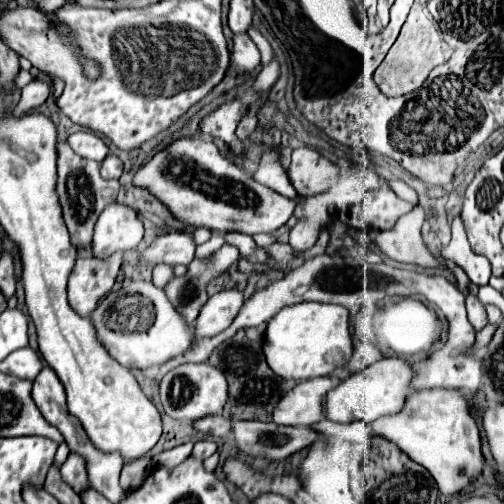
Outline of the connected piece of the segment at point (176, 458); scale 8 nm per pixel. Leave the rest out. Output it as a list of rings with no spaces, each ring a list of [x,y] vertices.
[[[182,444],[182,446],[176,446],[172,450],[166,450],[166,452],[160,452],[152,458],[152,464],[154,466],[164,466],[164,468],[174,468],[178,466],[180,462],[184,462],[192,452],[192,444]]]

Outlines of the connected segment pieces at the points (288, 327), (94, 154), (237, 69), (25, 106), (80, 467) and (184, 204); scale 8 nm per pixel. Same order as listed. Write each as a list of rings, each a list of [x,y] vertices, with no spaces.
[[[300,302],[282,308],[270,318],[264,332],[264,356],[270,370],[280,378],[290,380],[310,380],[318,376],[328,376],[332,370],[342,368],[352,352],[352,334],[348,324],[348,310],[338,304],[316,304]]]
[[[76,132],[76,134],[70,134],[68,136],[68,144],[70,148],[78,154],[78,156],[84,156],[88,160],[96,160],[96,162],[102,162],[108,154],[108,146],[92,132]]]
[[[248,34],[234,36],[234,48],[230,54],[230,72],[234,78],[250,74],[260,64],[260,52]]]
[[[32,80],[28,86],[22,88],[22,98],[20,98],[18,106],[14,108],[14,116],[18,118],[18,116],[28,114],[30,110],[44,104],[48,96],[50,96],[50,86],[42,80]]]
[[[70,454],[68,460],[64,462],[64,466],[60,468],[62,480],[78,494],[82,494],[84,490],[88,490],[88,476],[84,472],[84,460],[78,460],[76,454]]]
[[[182,138],[166,150],[158,152],[142,170],[134,184],[150,190],[170,212],[184,224],[194,228],[210,228],[214,232],[244,232],[272,234],[288,222],[296,202],[262,186],[240,164],[228,162],[208,138]]]

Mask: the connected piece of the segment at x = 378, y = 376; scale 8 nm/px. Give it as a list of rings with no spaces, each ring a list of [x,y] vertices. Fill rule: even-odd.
[[[382,358],[380,362],[344,378],[336,388],[332,388],[324,396],[324,418],[332,422],[354,422],[364,420],[372,422],[380,416],[388,416],[392,412],[400,412],[400,404],[404,404],[404,396],[408,396],[412,380],[410,364],[404,358]]]

